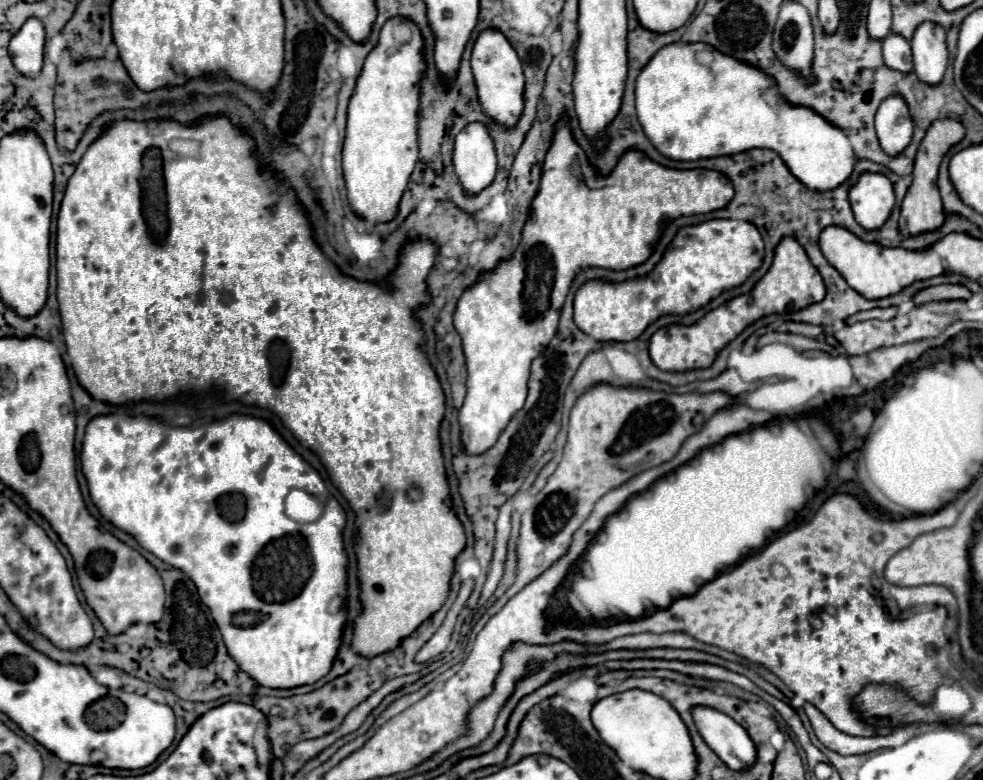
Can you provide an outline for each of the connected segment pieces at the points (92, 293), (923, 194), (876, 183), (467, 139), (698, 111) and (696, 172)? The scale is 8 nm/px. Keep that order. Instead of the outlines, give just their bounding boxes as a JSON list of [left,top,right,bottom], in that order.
[[56,115,466,657],[900,119,964,237],[848,173,894,229],[454,121,496,193],[636,43,856,191],[454,117,734,455]]

